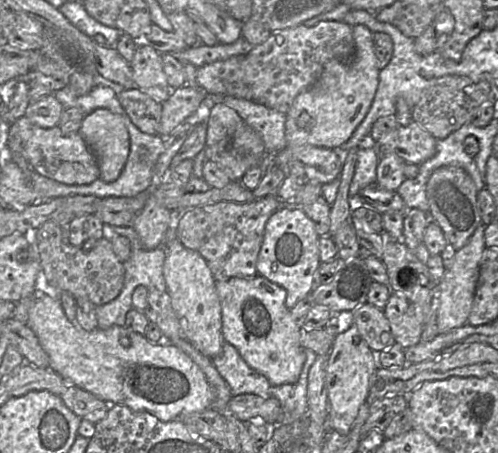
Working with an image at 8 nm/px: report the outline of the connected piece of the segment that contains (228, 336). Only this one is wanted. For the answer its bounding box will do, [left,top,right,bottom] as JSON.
[215,274,306,385]

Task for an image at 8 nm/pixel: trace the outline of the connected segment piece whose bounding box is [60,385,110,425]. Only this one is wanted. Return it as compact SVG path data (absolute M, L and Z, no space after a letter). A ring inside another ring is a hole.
M68 385L60 398L75 415L94 425L106 417L110 408L109 405L91 392L74 385Z

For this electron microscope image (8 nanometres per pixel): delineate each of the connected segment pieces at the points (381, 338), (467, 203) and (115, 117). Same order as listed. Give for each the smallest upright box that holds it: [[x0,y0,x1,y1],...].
[[351,302,396,351],[426,166,482,249],[79,108,129,183]]

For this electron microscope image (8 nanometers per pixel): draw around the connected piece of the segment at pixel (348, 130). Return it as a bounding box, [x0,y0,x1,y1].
[285,25,379,150]

